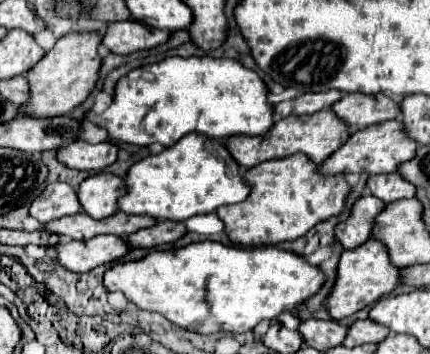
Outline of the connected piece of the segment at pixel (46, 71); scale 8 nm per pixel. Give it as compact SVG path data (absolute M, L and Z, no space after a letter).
M99 31L63 35L57 45L29 71L29 75L25 75L31 85L31 97L29 105L21 107L21 115L57 117L67 115L77 105L81 105L95 89L95 83L99 79L99 69L103 63L101 39L103 35Z

